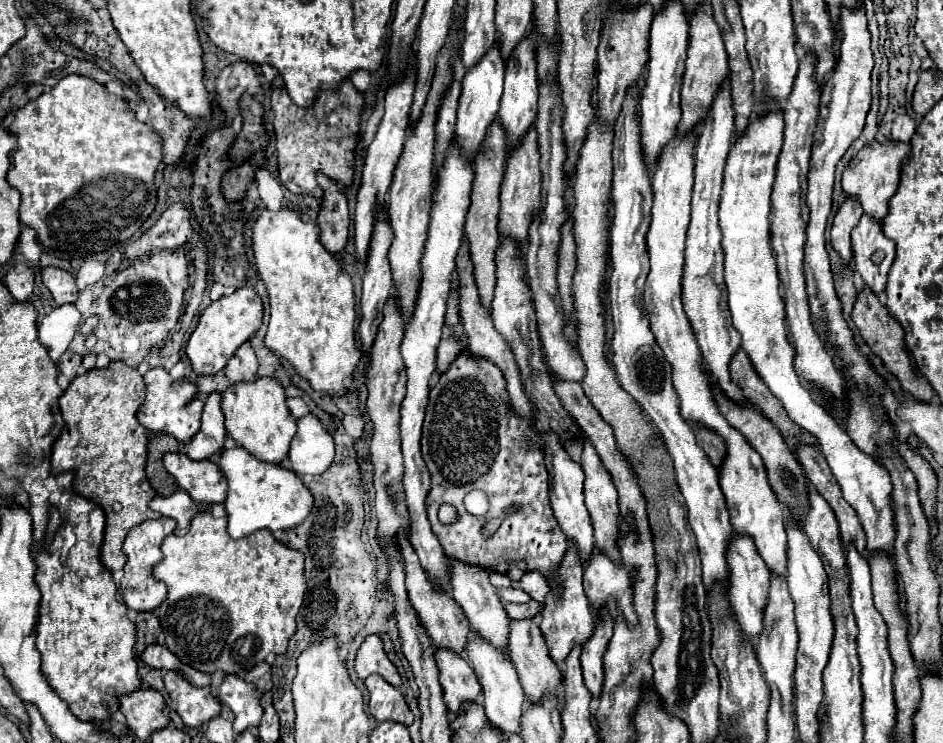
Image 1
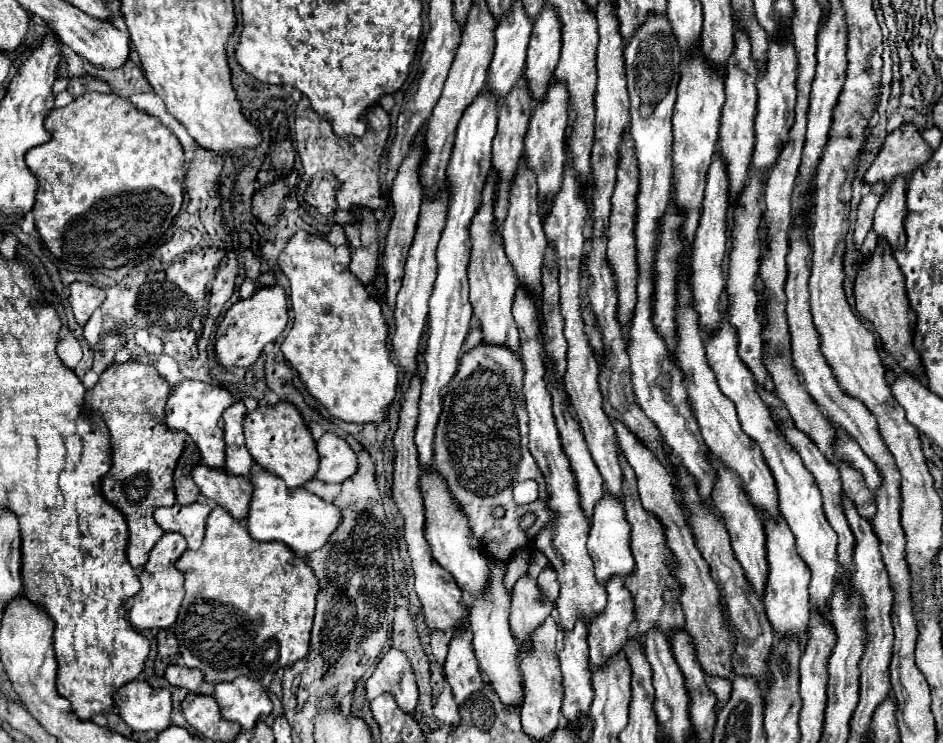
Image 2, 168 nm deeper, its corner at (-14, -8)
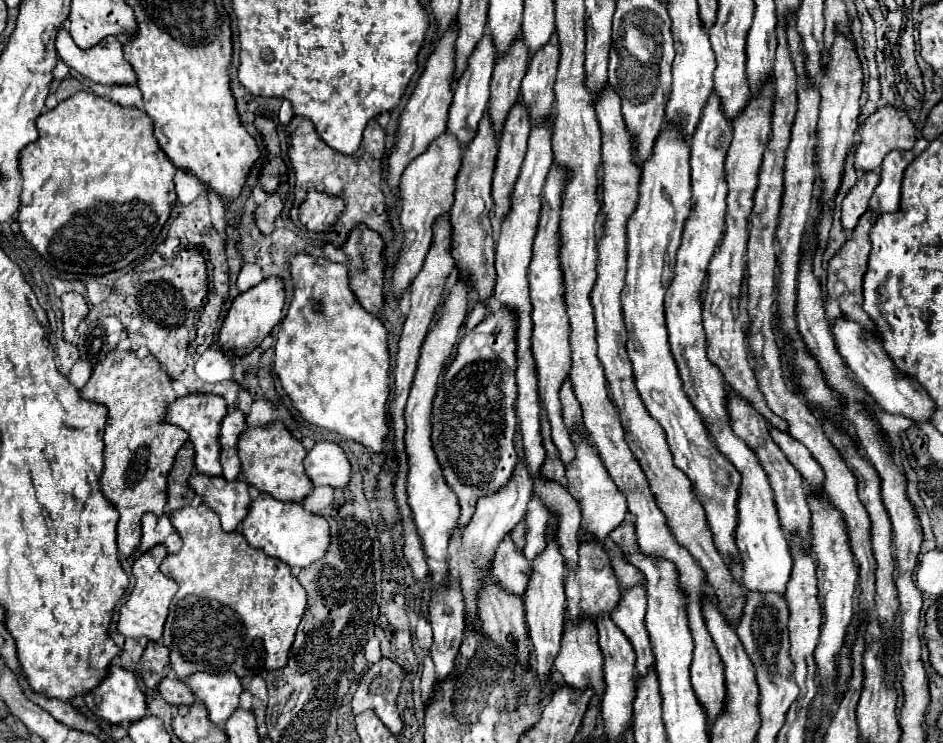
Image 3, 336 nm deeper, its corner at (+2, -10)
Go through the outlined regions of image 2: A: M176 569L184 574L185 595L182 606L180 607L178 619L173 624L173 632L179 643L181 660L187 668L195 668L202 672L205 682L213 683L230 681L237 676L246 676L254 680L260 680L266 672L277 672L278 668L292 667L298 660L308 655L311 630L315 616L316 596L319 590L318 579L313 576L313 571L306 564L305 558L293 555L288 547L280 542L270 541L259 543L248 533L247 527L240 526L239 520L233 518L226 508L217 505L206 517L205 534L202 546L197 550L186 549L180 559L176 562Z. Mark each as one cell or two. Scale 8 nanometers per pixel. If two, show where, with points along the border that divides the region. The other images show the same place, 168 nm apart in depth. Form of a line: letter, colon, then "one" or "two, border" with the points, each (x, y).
A: one

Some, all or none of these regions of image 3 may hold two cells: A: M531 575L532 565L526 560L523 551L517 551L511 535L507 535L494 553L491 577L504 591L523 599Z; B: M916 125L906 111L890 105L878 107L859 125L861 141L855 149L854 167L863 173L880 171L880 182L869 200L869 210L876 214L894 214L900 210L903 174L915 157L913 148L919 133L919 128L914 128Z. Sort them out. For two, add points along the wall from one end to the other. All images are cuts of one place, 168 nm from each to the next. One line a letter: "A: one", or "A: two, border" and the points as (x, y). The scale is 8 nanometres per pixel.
A: one
B: two, border (912, 150), (892, 150), (881, 162), (880, 170)

